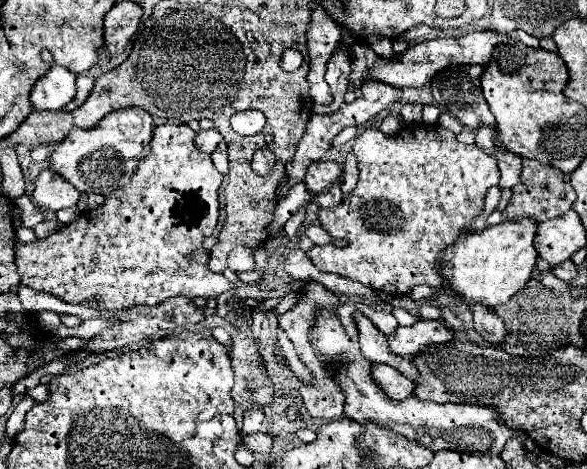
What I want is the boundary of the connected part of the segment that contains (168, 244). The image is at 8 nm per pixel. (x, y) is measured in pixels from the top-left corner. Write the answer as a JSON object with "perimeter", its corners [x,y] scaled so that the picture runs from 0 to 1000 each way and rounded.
{"perimeter":[[[276,264],[276,269],[266,269],[262,273],[262,294],[259,294],[259,324],[252,337],[245,337],[239,350],[235,350],[235,367],[239,371],[228,371],[228,380],[187,409],[177,426],[174,439],[160,443],[160,448],[147,448],[140,452],[126,473],[119,478],[109,478],[102,490],[89,495],[82,507],[72,507],[72,512],[61,512],[61,516],[51,516],[51,520],[37,520],[37,516],[27,516],[27,567],[31,567],[31,584],[37,593],[37,606],[41,610],[51,610],[65,623],[82,623],[109,644],[119,644],[119,648],[150,648],[150,652],[174,652],[174,661],[204,661],[204,657],[221,657],[228,648],[245,648],[245,652],[266,652],[273,644],[279,644],[283,635],[293,635],[293,631],[317,631],[317,635],[371,635],[378,623],[392,618],[397,612],[422,610],[424,606],[411,599],[409,595],[397,599],[385,597],[378,584],[365,582],[354,567],[344,567],[341,559],[334,554],[324,554],[320,546],[334,533],[344,529],[344,516],[351,503],[361,503],[368,478],[371,478],[371,401],[378,392],[378,371],[365,358],[361,345],[310,345],[310,341],[327,341],[334,337],[337,320],[334,320],[334,307],[330,307],[330,294],[334,294],[334,281],[320,269],[320,264]]]}

